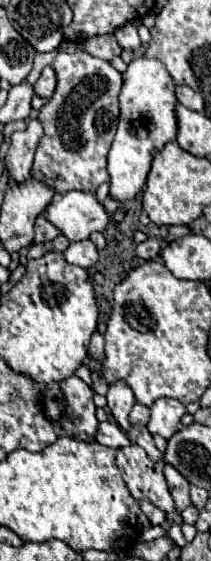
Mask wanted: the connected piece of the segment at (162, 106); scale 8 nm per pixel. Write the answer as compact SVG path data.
M147 57L133 59L127 71L123 73L123 89L119 95L119 107L121 107L119 127L107 157L107 171L111 175L113 199L117 201L133 199L145 187L153 155L167 143L177 139L179 125L175 105L177 105L175 83L167 73L165 65L157 59Z

